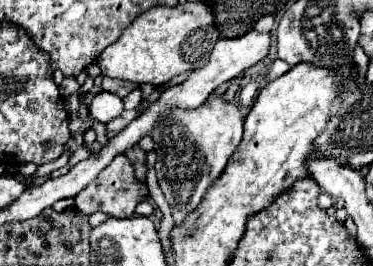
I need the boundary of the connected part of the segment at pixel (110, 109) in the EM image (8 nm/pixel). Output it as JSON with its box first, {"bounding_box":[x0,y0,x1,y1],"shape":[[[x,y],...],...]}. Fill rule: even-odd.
{"bounding_box":[90,90,124,124],"shape":[[[102,90],[90,102],[90,114],[98,122],[104,122],[104,124],[110,122],[110,120],[114,120],[116,116],[120,116],[122,110],[124,110],[122,100],[116,94],[112,94],[112,92],[104,92]]]}

